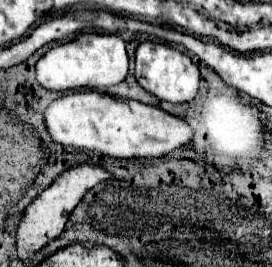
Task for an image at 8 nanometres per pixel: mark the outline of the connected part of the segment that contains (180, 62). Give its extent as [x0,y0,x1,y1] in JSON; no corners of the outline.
[135,41,199,103]

